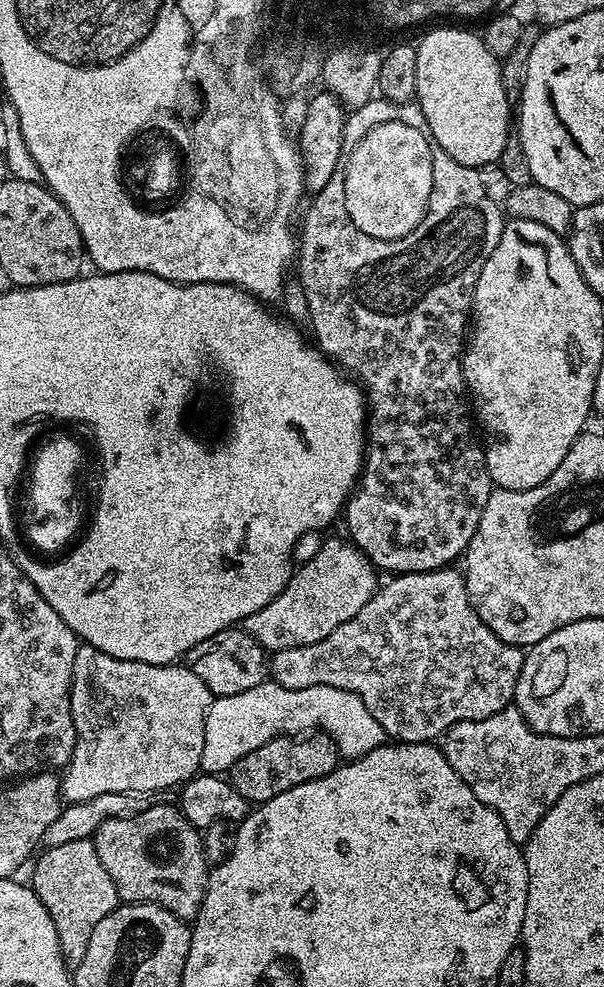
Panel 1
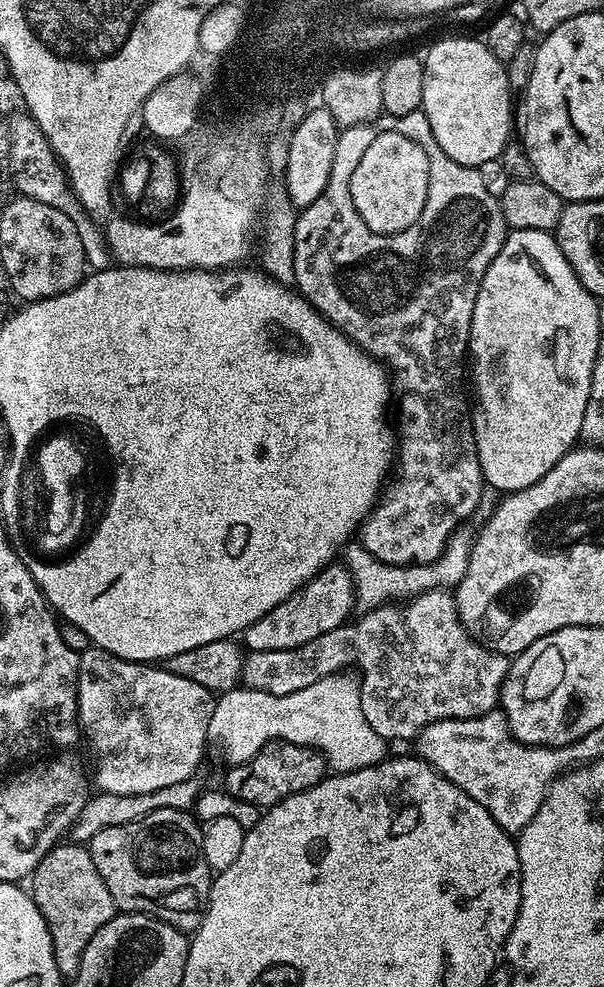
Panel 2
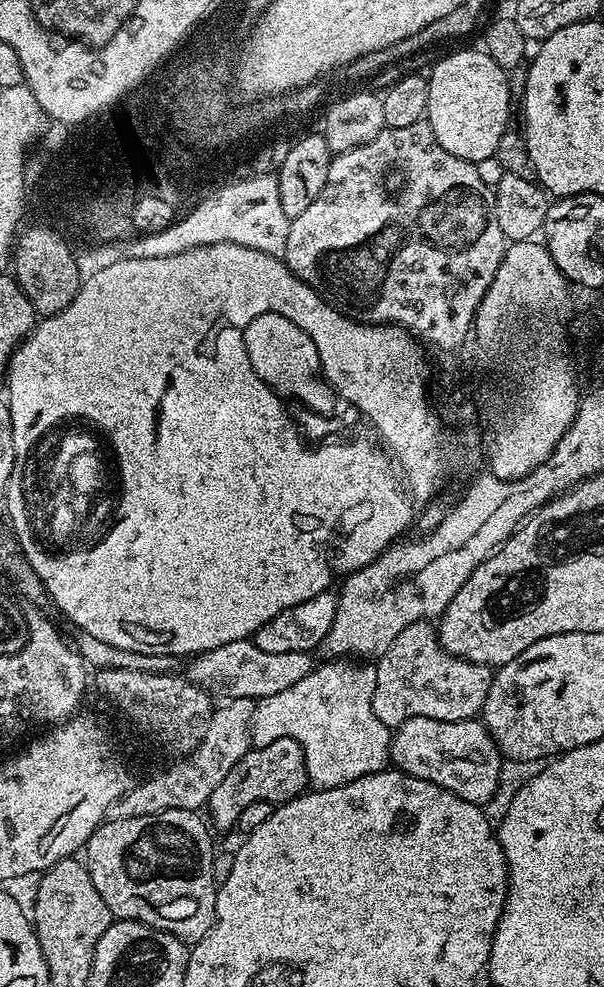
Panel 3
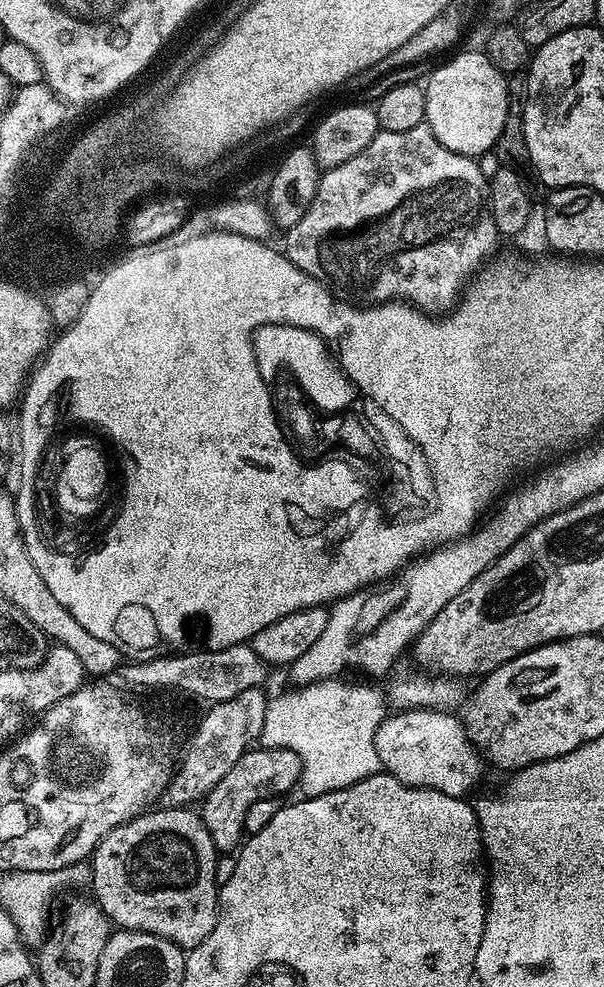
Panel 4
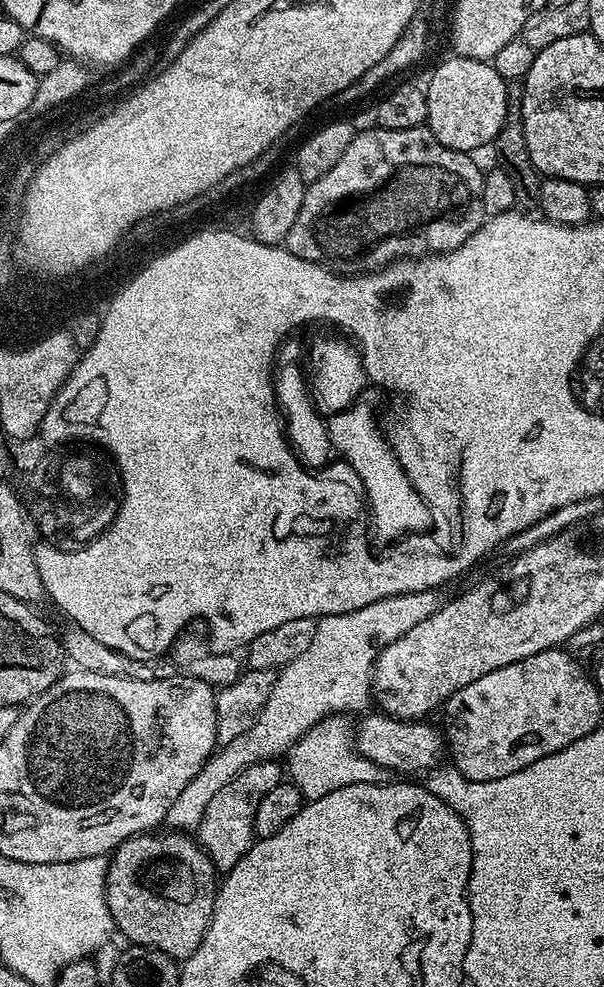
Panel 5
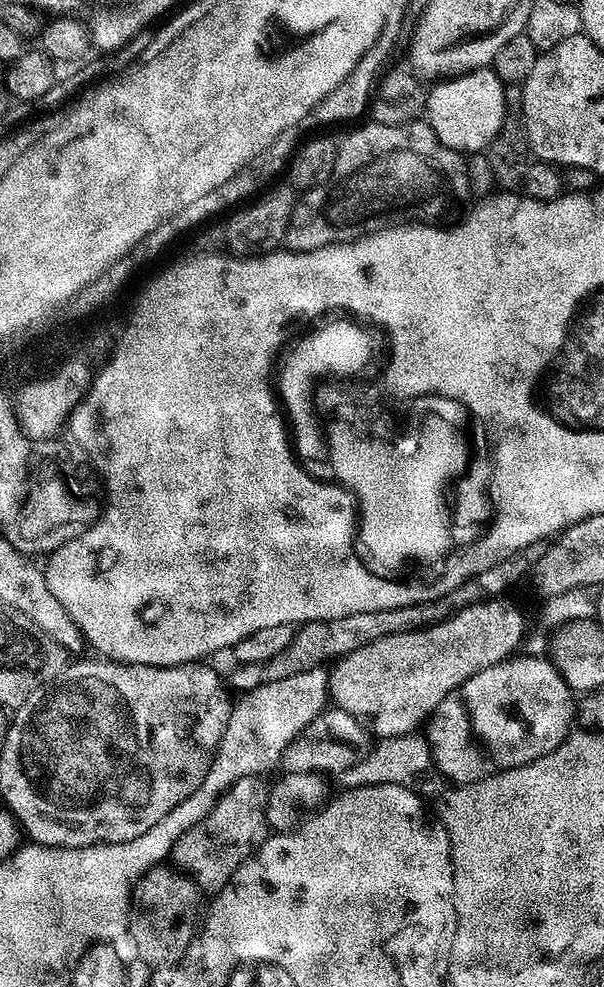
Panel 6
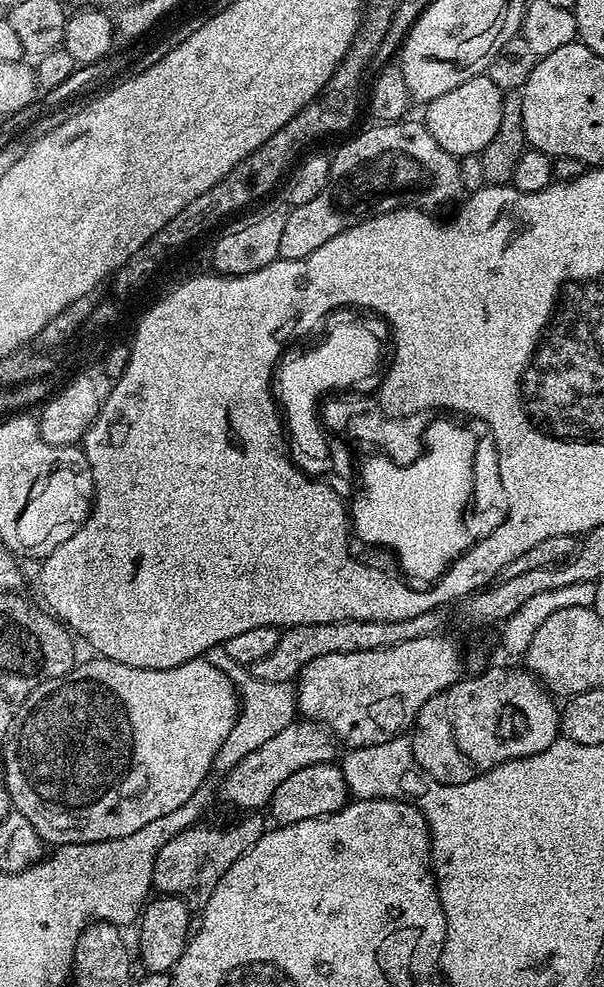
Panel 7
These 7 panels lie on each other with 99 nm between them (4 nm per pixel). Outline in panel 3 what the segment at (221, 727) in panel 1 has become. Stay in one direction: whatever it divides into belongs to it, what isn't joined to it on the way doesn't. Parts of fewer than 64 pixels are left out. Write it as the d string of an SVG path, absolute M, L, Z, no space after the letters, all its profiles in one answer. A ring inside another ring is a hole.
M336 658L328 663L332 664L313 667L302 682L294 682L294 686L273 696L265 696L257 703L252 719L253 748L270 746L270 742L278 738L294 738L300 743L306 758L308 783L316 790L354 782L366 774L385 771L390 764L390 730L380 721L374 703L378 696L375 663L357 662L352 658Z

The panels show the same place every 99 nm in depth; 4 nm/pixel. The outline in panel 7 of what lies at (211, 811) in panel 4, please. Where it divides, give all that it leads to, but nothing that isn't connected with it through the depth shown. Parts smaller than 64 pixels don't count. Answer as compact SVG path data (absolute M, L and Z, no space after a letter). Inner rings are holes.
M244 814L240 824L232 824L229 828L200 828L193 826L182 830L162 850L158 850L154 870L152 871L152 887L157 893L165 896L177 896L187 902L189 909L203 910L206 902L210 902L210 894L214 894L214 886L222 882L222 874L242 858L258 841L263 838L266 825L263 815Z

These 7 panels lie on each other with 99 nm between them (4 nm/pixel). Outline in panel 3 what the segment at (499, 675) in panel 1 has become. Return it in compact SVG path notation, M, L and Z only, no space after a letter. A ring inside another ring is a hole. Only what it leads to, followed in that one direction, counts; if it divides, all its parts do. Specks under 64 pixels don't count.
M428 620L406 626L375 665L380 721L389 730L401 728L410 718L454 722L479 717L494 675L489 665L475 664L447 652L440 645L437 625ZM251 639L226 642L226 646L218 646L214 650L191 657L186 679L212 698L217 696L224 700L250 698L259 702L265 696L273 696L294 686L294 682L302 682L302 678L306 678L306 674L312 672L314 667L312 659L313 657L306 652L269 654L267 650L258 650L258 646Z

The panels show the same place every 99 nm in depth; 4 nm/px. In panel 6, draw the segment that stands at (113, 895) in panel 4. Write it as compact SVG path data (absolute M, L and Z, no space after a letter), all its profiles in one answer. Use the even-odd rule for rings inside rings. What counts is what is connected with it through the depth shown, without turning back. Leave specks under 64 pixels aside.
M155 866L144 873L132 885L132 903L128 914L127 939L132 940L133 946L136 947L135 955L157 969L159 969L158 967L167 969L169 966L179 964L181 958L186 954L190 942L196 937L198 925L202 920L200 899L202 899L202 893L199 885L187 872L181 871L176 866Z

